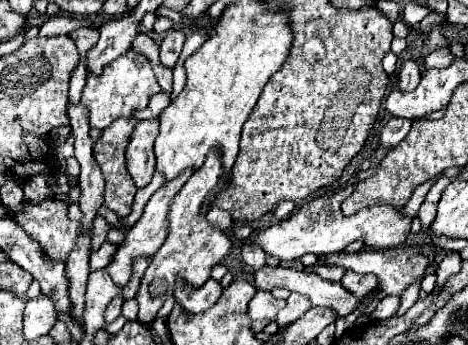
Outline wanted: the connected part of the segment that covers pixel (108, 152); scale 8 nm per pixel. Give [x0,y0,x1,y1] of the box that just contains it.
[94,119,136,217]

